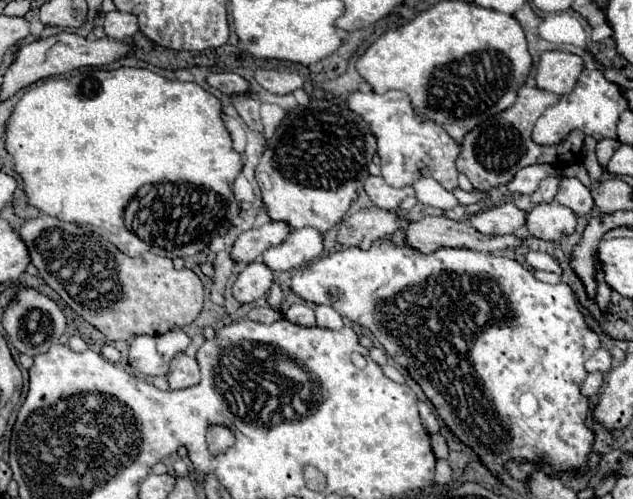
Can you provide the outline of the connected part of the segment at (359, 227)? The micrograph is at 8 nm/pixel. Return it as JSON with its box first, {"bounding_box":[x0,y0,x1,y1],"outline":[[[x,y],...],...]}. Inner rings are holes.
{"bounding_box":[338,207,402,249],"outline":[[[378,207],[356,211],[348,215],[338,229],[338,243],[344,247],[368,249],[376,239],[384,239],[390,233],[396,233],[402,225],[402,217],[394,211],[384,211]]]}

